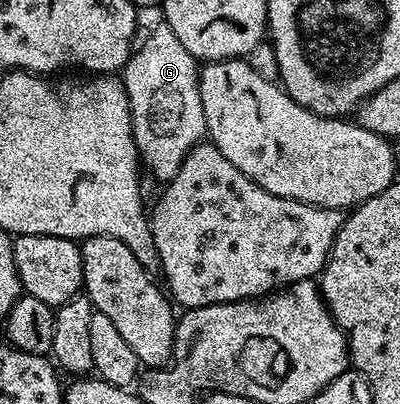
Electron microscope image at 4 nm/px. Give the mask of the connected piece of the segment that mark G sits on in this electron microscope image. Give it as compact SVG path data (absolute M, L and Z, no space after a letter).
M159 22L159 25L152 27L147 42L132 53L121 74L130 100L131 125L134 128L134 140L140 161L144 169L148 169L161 184L166 184L176 176L188 150L206 137L198 69L195 57L181 45L172 28L165 22Z

